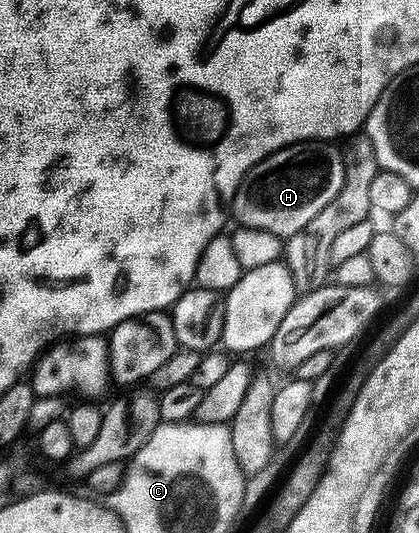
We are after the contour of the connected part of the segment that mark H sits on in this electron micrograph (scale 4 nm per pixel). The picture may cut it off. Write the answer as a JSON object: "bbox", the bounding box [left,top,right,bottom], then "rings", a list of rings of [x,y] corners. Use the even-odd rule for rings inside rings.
{"bbox":[232,142,344,238],"rings":[[[299,142],[271,152],[268,158],[252,166],[242,179],[232,201],[233,219],[235,216],[241,227],[268,230],[283,238],[297,234],[324,210],[324,206],[328,206],[328,202],[332,202],[332,198],[336,198],[336,194],[340,194],[340,186],[344,186],[344,152],[341,147],[334,147],[338,146],[330,142]]]}

